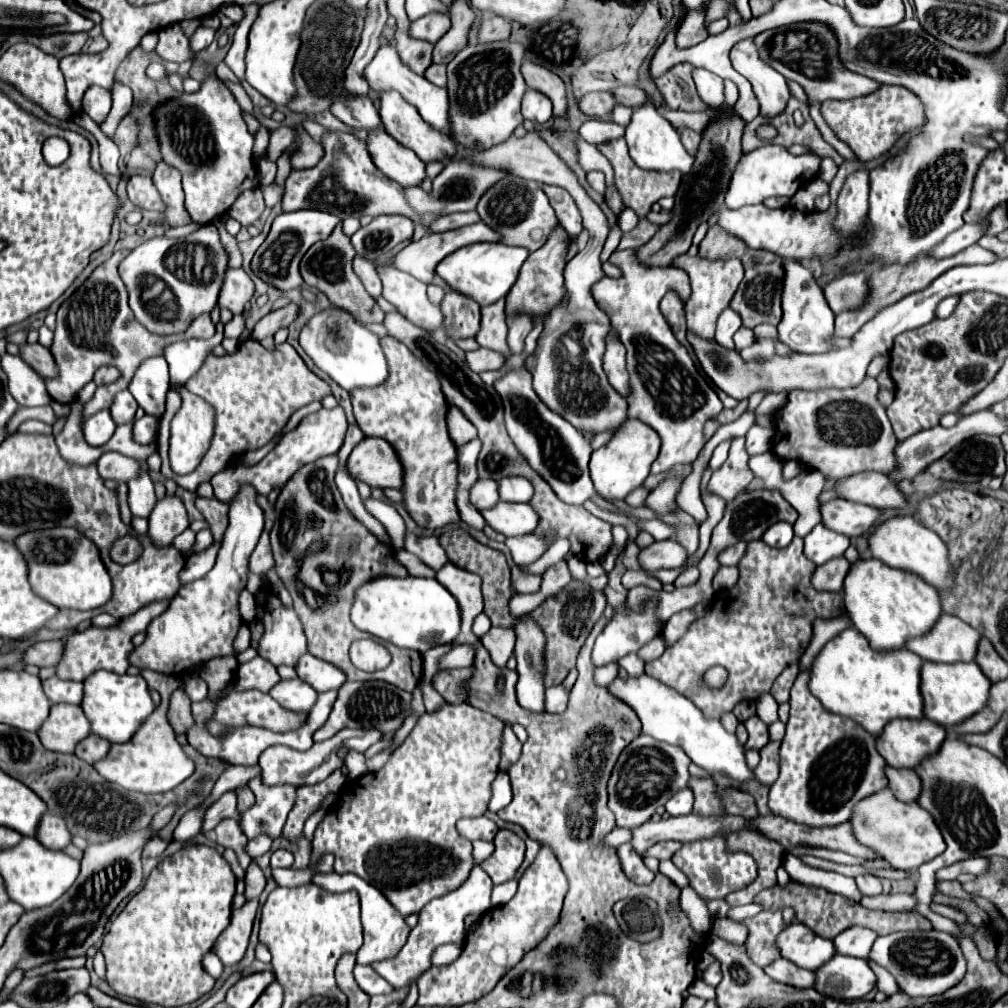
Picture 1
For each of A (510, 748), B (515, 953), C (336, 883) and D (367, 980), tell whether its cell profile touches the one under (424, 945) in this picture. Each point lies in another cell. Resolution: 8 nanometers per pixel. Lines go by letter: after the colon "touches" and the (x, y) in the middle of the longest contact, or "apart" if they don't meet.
A: apart
B: touches (423, 973)
C: touches (396, 954)
D: touches (382, 977)

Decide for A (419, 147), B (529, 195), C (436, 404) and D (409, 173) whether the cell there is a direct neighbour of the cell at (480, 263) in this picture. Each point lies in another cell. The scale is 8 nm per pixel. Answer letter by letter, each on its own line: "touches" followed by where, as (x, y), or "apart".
A: apart
B: touches (515, 245)
C: apart
D: apart

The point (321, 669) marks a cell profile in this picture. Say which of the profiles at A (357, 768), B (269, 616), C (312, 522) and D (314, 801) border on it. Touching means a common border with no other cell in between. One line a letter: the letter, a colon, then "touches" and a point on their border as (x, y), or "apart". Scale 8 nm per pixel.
A: apart
B: touches (299, 659)
C: touches (329, 662)
D: apart

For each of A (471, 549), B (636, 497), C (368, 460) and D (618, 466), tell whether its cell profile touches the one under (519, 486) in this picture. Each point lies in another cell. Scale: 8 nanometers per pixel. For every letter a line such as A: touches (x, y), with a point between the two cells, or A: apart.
A: apart
B: apart
C: apart
D: apart

